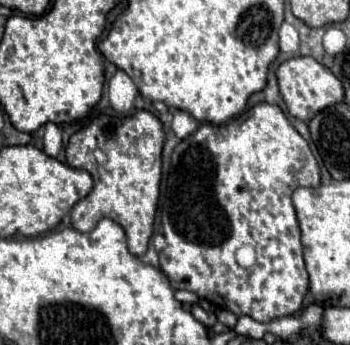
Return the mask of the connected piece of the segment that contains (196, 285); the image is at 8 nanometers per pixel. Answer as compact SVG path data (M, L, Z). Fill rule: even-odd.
M258 103L238 119L222 125L204 123L194 135L182 139L172 151L172 167L162 205L162 229L168 245L160 251L160 269L172 287L194 291L216 307L228 309L238 317L250 315L260 323L296 313L308 291L308 273L302 259L300 227L298 219L294 219L290 199L292 179L294 189L318 187L320 169L308 143L288 123L278 105ZM242 245L256 249L256 263L250 269L242 269L234 259L236 249Z

